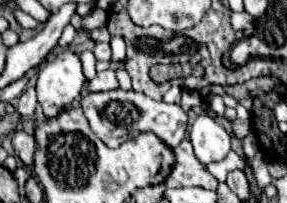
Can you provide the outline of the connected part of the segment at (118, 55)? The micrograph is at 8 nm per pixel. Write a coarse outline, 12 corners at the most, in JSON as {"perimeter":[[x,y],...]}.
{"perimeter":[[121,36],[111,40],[113,62],[125,62],[125,40]]}

